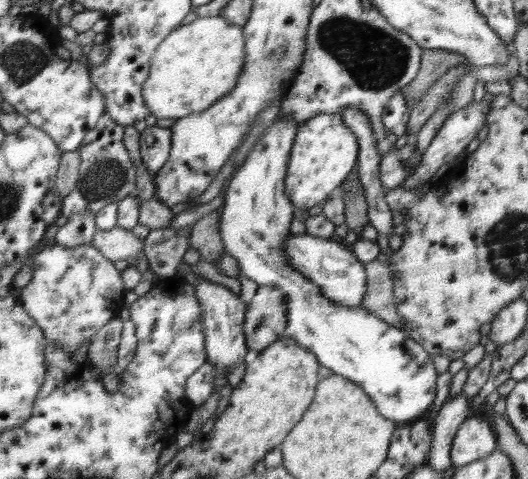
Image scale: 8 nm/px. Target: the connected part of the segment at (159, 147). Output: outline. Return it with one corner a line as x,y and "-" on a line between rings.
149,127
140,133
140,155
143,165
151,172
157,172
166,163
172,145
170,128

